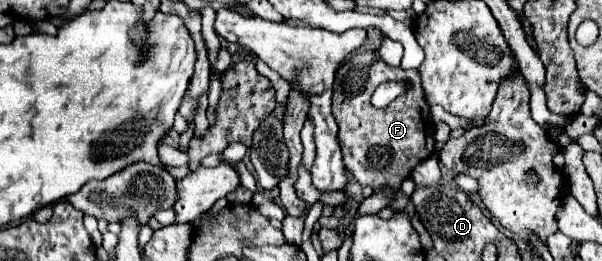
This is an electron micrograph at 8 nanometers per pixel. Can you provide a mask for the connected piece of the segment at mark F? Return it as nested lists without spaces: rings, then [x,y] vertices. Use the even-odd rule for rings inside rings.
[[[373,49],[355,51],[339,65],[335,73],[333,117],[339,125],[343,163],[363,187],[389,187],[391,191],[399,191],[401,183],[411,175],[413,167],[435,151],[429,105],[425,105],[421,83],[415,75],[415,69],[403,71],[387,65],[377,57]],[[381,81],[407,81],[407,93],[403,93],[403,97],[397,97],[397,101],[387,105],[385,109],[377,109],[369,99]]]

